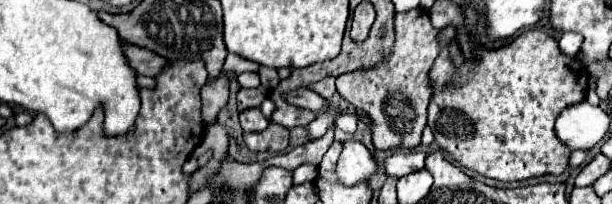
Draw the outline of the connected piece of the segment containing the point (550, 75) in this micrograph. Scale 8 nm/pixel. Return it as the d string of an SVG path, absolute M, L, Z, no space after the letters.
M452 27L440 33L442 53L430 73L436 95L428 107L428 127L432 129L436 143L448 151L462 167L504 183L526 181L542 175L560 175L566 171L570 149L558 141L554 133L554 121L562 109L580 103L586 97L586 65L578 59L566 57L548 33L530 29L502 49L484 49L472 45L476 51L476 61L464 63L460 69L456 69L448 59L448 43L454 39L456 31Z

